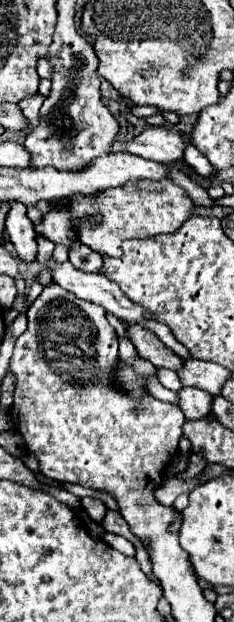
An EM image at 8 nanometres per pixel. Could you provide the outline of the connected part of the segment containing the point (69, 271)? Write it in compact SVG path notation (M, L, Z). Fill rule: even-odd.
M53 260L47 262L47 268L51 270L53 280L61 288L73 292L77 298L83 298L83 300L89 300L89 302L95 302L95 304L103 306L105 310L109 310L111 314L115 314L123 322L155 320L149 310L131 302L121 292L121 288L103 274L81 272L81 270L73 268L73 264L69 264L69 262L57 264Z

